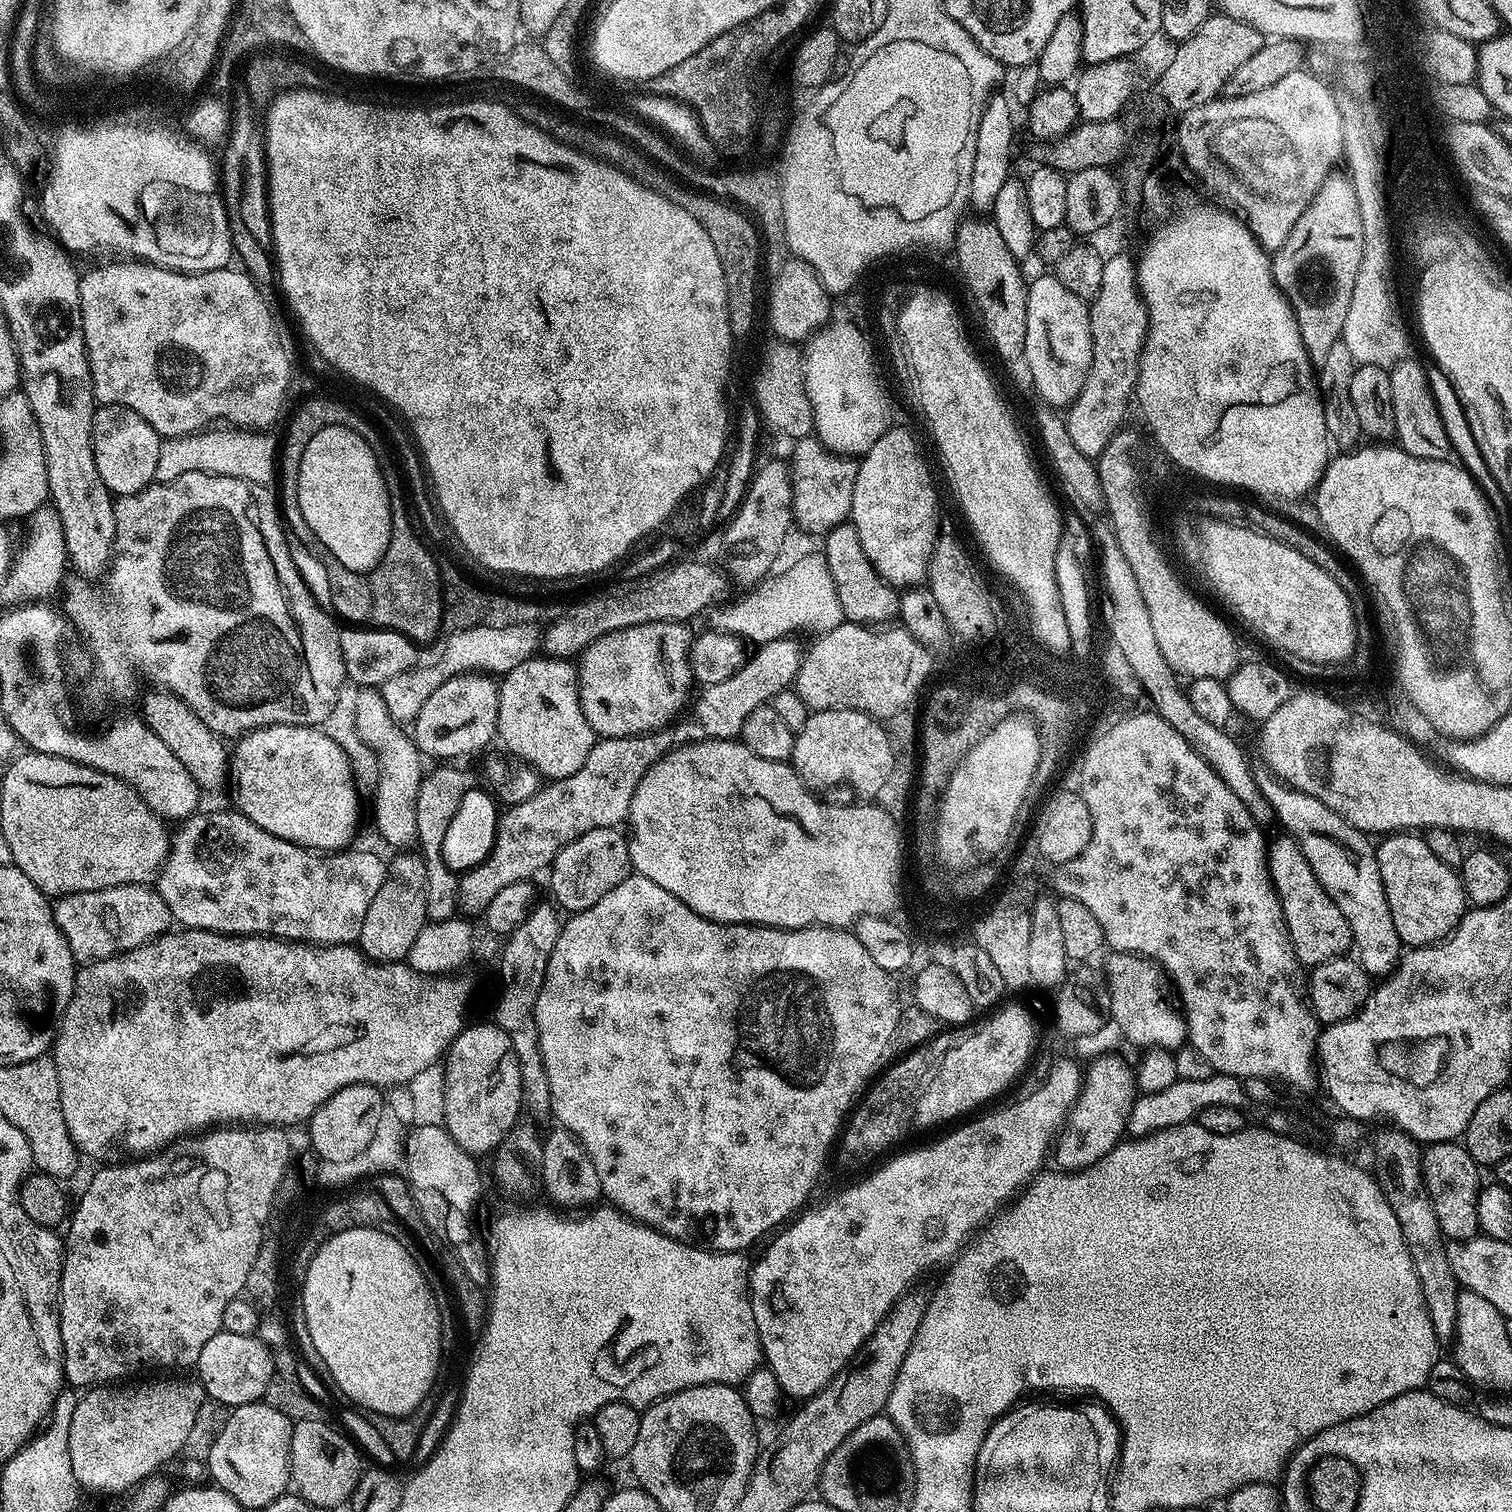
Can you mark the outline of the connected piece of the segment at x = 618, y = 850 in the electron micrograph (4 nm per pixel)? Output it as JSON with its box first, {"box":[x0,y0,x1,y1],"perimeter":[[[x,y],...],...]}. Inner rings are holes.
{"box":[551,827,632,913],"perimeter":[[[619,827],[586,830],[586,834],[574,838],[574,842],[570,842],[552,859],[551,899],[561,909],[564,907],[565,913],[581,912],[586,910],[586,906],[594,906],[594,902],[598,902],[598,898],[608,891],[614,890],[614,886],[618,886],[618,882],[626,879],[632,871],[628,837]]]}

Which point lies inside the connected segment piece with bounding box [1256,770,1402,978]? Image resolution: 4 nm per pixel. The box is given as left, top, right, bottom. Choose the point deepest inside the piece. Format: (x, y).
(1343, 859)

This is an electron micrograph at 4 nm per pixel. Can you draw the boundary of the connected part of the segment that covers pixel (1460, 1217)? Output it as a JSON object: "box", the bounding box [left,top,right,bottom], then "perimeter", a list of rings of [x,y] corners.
{"box":[1423,1140,1482,1241],"perimeter":[[[1447,1140],[1430,1144],[1423,1149],[1424,1181],[1434,1202],[1434,1214],[1438,1214],[1438,1226],[1449,1241],[1470,1240],[1480,1232],[1478,1222],[1478,1198],[1482,1187],[1481,1169],[1476,1159],[1464,1148],[1463,1143]]]}

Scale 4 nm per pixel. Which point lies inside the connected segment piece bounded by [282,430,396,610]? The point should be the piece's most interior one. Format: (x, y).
(312, 557)

